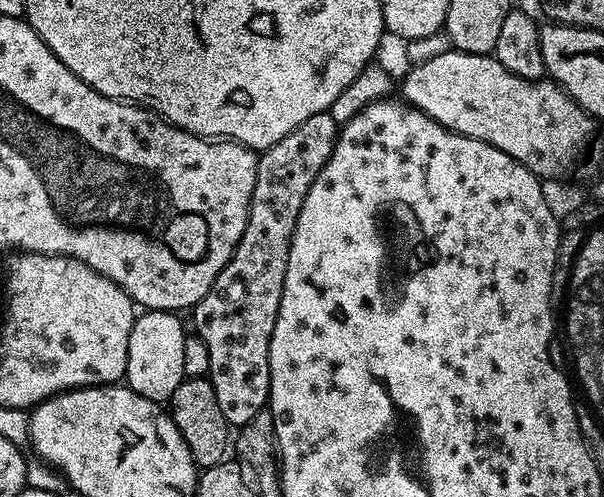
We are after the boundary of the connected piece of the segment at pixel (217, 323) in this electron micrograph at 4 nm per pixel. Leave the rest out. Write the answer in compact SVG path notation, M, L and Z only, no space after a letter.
M331 113L315 114L307 118L298 128L294 128L294 132L278 140L278 144L274 144L259 155L257 179L254 180L252 203L249 204L248 223L242 232L240 243L237 244L232 258L217 275L213 286L194 307L195 333L206 344L208 353L207 377L214 388L214 396L218 396L218 408L222 408L222 416L226 416L229 427L244 426L268 405L270 388L268 349L280 307L292 233L308 189L312 187L313 180L332 154L337 137L338 124L333 120Z

